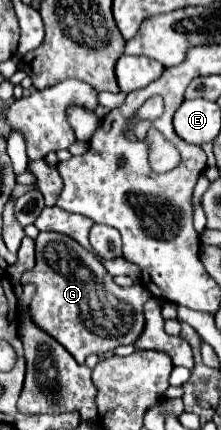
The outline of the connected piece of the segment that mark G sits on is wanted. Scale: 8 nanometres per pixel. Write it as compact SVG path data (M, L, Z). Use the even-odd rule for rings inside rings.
M40 232L38 234L36 266L22 274L22 284L28 284L28 282L38 286L38 292L30 304L30 308L34 312L34 322L42 330L52 334L52 338L56 338L80 364L84 364L84 360L90 354L102 354L102 352L108 352L122 344L134 344L144 326L142 306L152 296L142 284L134 284L130 288L120 288L118 284L114 284L112 276L106 272L102 262L92 252L82 248L74 238L70 238L66 234L58 234L58 232Z

